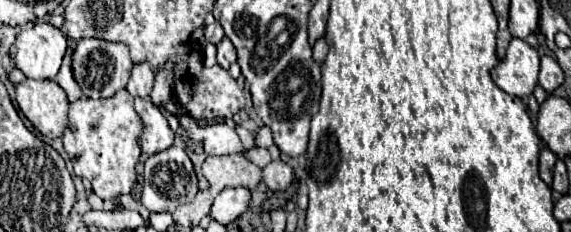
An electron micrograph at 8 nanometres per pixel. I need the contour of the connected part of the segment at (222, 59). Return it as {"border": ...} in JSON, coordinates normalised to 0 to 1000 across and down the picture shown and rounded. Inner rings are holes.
{"border":[[[389,159],[389,177],[378,194],[382,203],[382,280],[399,297],[406,272],[413,272],[413,211],[399,159]]]}

